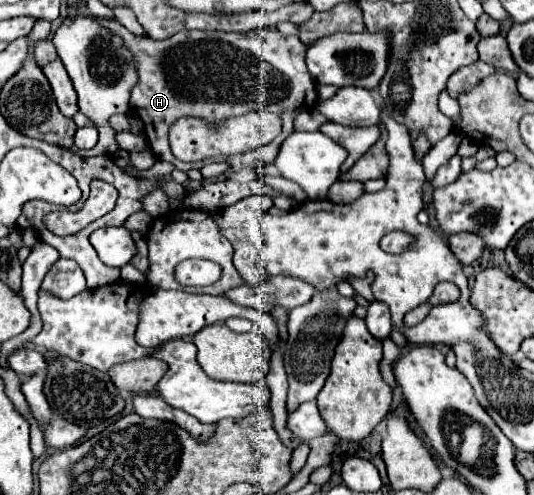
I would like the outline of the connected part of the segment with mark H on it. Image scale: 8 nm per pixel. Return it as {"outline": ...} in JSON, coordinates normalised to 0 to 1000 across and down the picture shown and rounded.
{"outline":[[[187,40],[191,53],[206,57],[210,65],[225,69],[243,101],[255,109],[258,121],[258,170],[247,182],[243,194],[243,214],[247,222],[262,234],[262,242],[270,246],[270,271],[277,279],[277,291],[285,299],[285,307],[311,327],[322,327],[333,343],[352,347],[356,339],[363,339],[360,331],[337,327],[322,315],[318,295],[315,295],[315,263],[318,255],[348,234],[363,234],[363,238],[378,238],[390,246],[419,246],[434,234],[453,234],[464,230],[472,222],[502,222],[502,226],[517,226],[528,234],[532,246],[532,263],[528,271],[498,295],[487,295],[464,311],[453,315],[431,315],[431,319],[412,319],[419,327],[427,327],[434,335],[434,343],[449,343],[461,335],[483,335],[487,331],[506,331],[524,299],[524,287],[547,271],[551,255],[551,238],[562,222],[577,222],[584,206],[592,206],[592,178],[584,166],[584,154],[577,149],[577,137],[569,129],[569,101],[573,93],[562,83],[558,73],[534,73],[517,65],[517,61],[468,61],[468,65],[397,65],[397,61],[341,61],[333,69],[326,69],[326,77],[315,81],[285,81],[285,77],[255,77],[251,69],[243,69],[232,53],[225,53],[221,44],[199,44]]]}

